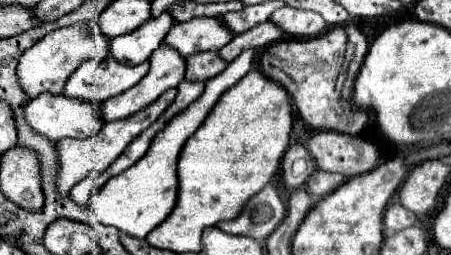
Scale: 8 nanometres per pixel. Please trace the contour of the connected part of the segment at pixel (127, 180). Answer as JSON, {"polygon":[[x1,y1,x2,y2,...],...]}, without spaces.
{"polygon":[[248,49,240,53,222,73,218,73,212,81,206,83,206,89,200,95,200,99,196,99,190,107,186,107,180,115,176,115,162,131,156,133,156,137,150,143,150,149,138,163,134,163,120,175,112,177,106,185,102,185,92,193,90,207,102,225,112,225,126,235,144,239,156,225,160,225,170,215,178,197,176,167,178,167,178,155,184,143,202,125,202,121,206,119,214,103,218,101,218,97,224,91,228,91,232,85,236,85,252,69,254,55,256,55,256,49]]}

